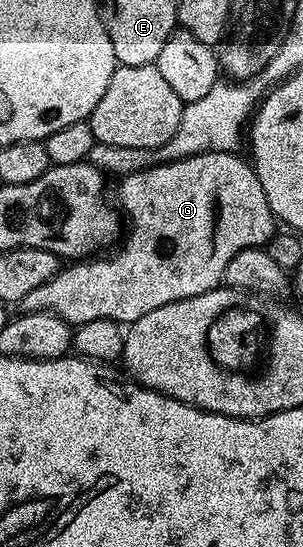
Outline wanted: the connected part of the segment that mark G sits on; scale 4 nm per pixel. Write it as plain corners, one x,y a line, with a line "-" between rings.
206,152
123,175
119,179
119,209
126,219
126,233
118,249
112,252
117,254
109,253
65,265
50,280
46,280
46,284
38,284
34,292
28,293
19,302
19,309
26,314
50,312
66,320
73,328
99,318
131,324
146,316
146,312
162,308
162,304
215,290
223,283
226,264
230,264
238,252
251,246
267,247
278,230
278,219
272,214
266,192
262,192
262,184
252,169
251,161
244,159
243,162
240,156
236,152

